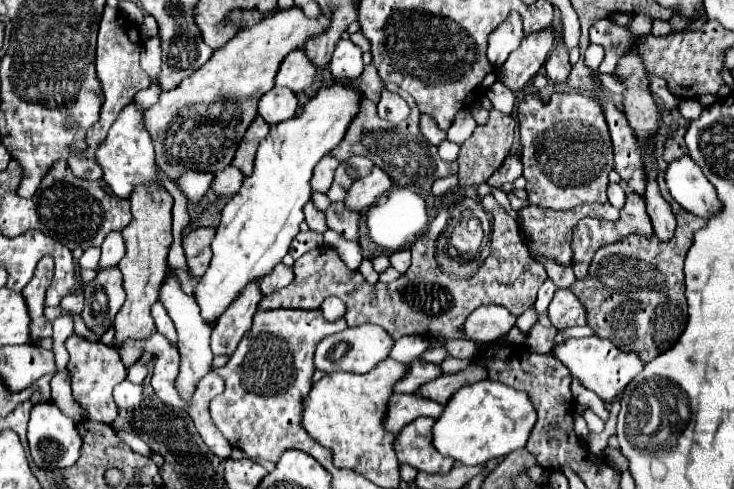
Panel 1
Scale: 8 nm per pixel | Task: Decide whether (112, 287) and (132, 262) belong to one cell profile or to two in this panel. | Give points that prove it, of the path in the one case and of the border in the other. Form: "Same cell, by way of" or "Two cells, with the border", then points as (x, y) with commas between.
Two cells, with the border (113, 327), (116, 314), (120, 311), (120, 308), (123, 306), (125, 293), (123, 287), (123, 274), (122, 272), (120, 272), (120, 269), (118, 267)

